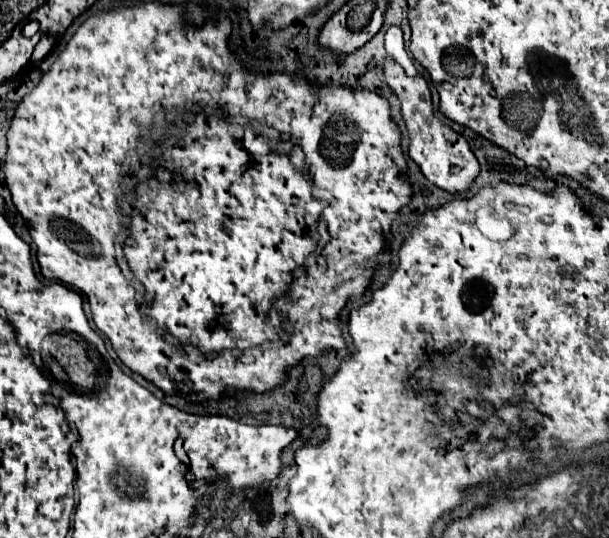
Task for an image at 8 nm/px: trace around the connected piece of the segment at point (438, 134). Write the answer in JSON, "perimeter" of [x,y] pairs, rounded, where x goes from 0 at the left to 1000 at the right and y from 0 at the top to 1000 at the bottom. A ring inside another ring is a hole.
{"perimeter":[[[635,108],[635,115],[632,115],[632,149],[635,149],[639,164],[658,186],[662,223],[668,230],[672,257],[675,257],[672,290],[691,312],[695,327],[704,338],[711,338],[718,349],[724,349],[737,361],[767,357],[773,349],[773,342],[780,338],[780,331],[787,327],[787,316],[790,316],[787,301],[783,301],[780,286],[773,283],[767,260],[714,216],[711,190],[708,190],[708,171],[704,171],[704,160],[701,160],[698,145],[695,141],[672,145],[645,108]]]}

